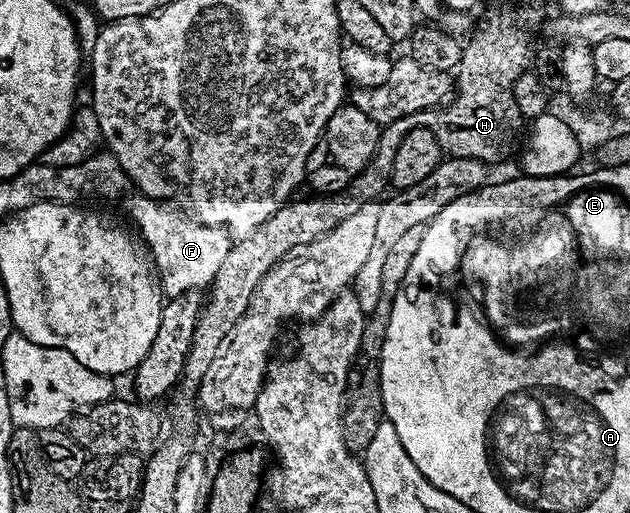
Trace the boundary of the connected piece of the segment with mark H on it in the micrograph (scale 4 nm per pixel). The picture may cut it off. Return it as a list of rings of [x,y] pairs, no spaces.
[[[506,23],[506,27],[490,27],[486,35],[471,34],[468,39],[470,44],[467,42],[463,46],[462,61],[456,71],[456,94],[449,106],[433,112],[434,123],[430,121],[433,116],[430,111],[418,111],[415,115],[400,117],[400,121],[385,124],[379,130],[374,156],[344,190],[318,193],[313,196],[315,199],[295,198],[276,209],[276,213],[272,213],[268,221],[261,223],[254,231],[243,234],[239,238],[242,240],[239,243],[237,240],[231,246],[228,257],[224,257],[220,269],[216,269],[216,277],[209,285],[202,310],[198,312],[196,333],[192,333],[192,345],[188,349],[188,357],[182,370],[183,384],[197,385],[202,382],[212,361],[226,346],[226,340],[230,338],[236,321],[244,317],[252,301],[252,293],[256,285],[260,285],[268,269],[272,269],[297,247],[308,245],[336,229],[340,221],[348,221],[348,217],[352,217],[356,209],[366,203],[381,200],[387,194],[396,149],[402,138],[412,129],[430,127],[432,123],[434,136],[440,141],[443,152],[455,159],[468,157],[494,165],[497,159],[502,159],[509,153],[510,146],[514,143],[514,130],[524,123],[520,105],[516,105],[514,85],[522,75],[522,55],[532,49],[532,43],[526,40],[527,37],[525,30],[514,31],[514,23]]]

